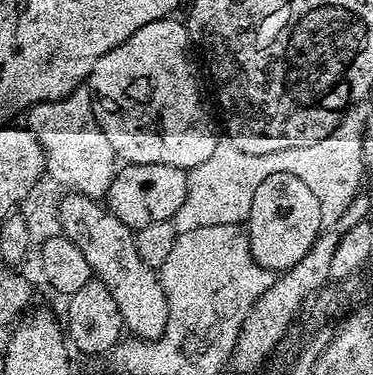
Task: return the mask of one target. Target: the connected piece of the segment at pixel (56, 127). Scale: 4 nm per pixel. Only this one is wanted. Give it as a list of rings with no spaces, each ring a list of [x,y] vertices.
[[[80,86],[61,100],[45,100],[42,104],[32,104],[26,109],[26,127],[39,140],[47,155],[48,177],[52,176],[59,184],[64,184],[72,193],[94,198],[106,197],[115,181],[117,157],[109,138],[95,121],[95,111],[91,105],[90,87]]]

